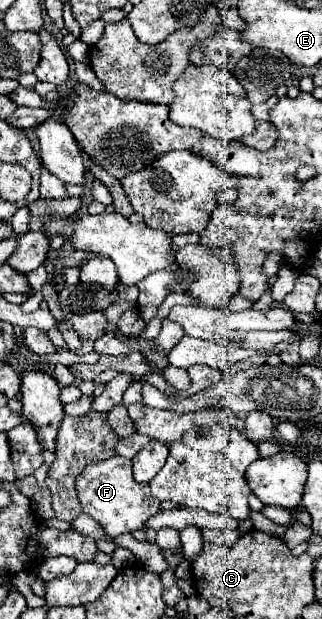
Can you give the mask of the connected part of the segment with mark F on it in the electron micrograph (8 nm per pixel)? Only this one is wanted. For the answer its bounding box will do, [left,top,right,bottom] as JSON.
[77,455,161,537]

